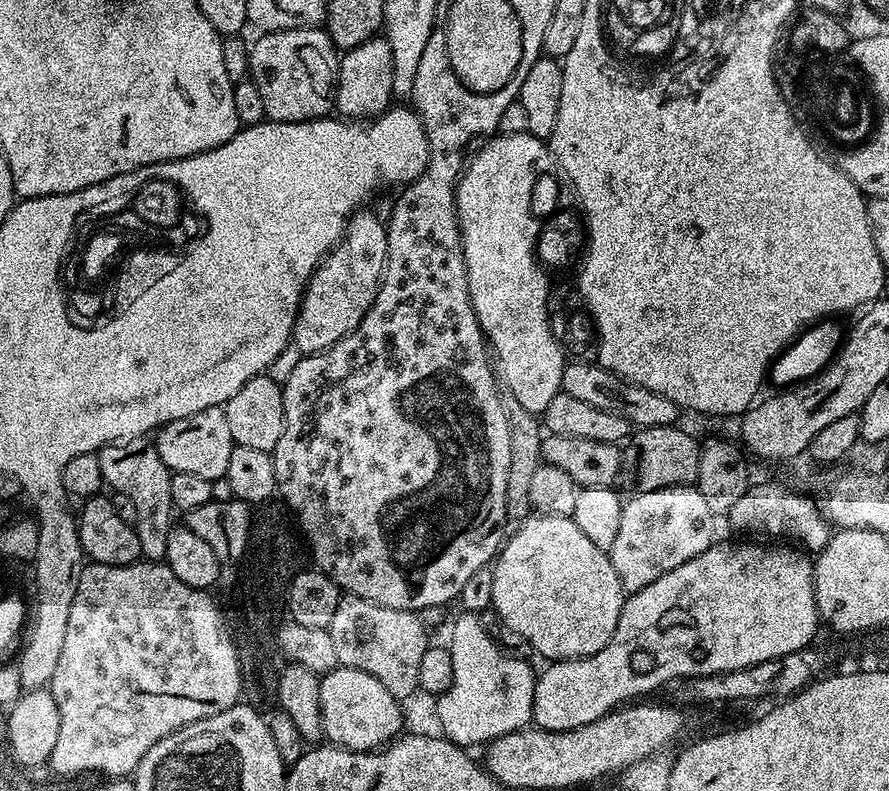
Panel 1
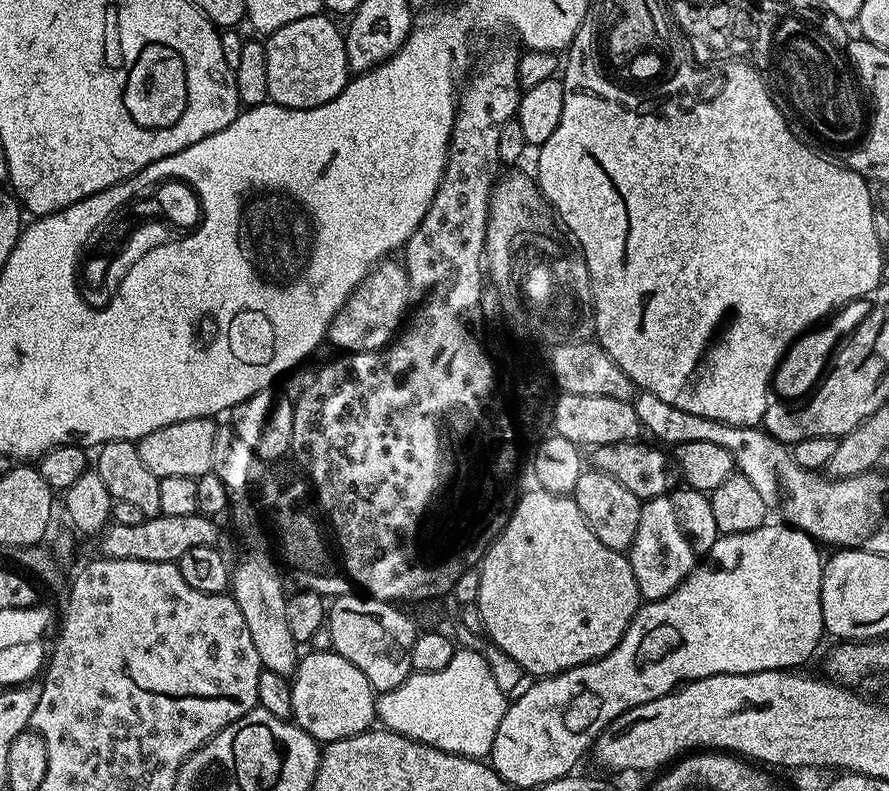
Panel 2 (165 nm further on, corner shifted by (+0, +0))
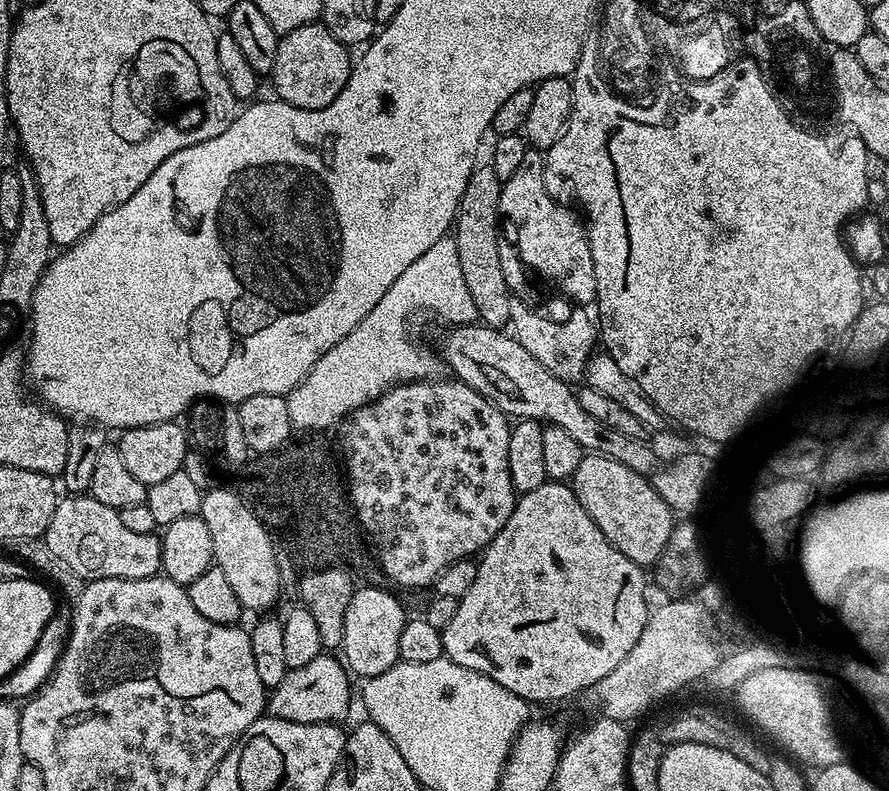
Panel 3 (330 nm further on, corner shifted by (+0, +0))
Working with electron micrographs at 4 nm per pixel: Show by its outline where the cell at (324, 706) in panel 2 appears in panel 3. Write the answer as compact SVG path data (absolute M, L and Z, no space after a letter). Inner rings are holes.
M321 654L314 662L306 662L306 666L290 668L286 678L271 689L266 700L267 715L276 716L280 720L302 722L303 724L330 724L343 721L348 707L352 704L352 684L345 665L332 654Z

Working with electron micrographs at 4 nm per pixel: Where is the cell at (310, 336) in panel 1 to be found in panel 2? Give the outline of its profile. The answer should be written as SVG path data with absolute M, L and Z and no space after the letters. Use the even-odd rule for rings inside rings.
M385 258L372 268L363 282L346 298L328 326L327 343L345 353L377 352L396 339L410 312L412 288L403 263L396 258Z

